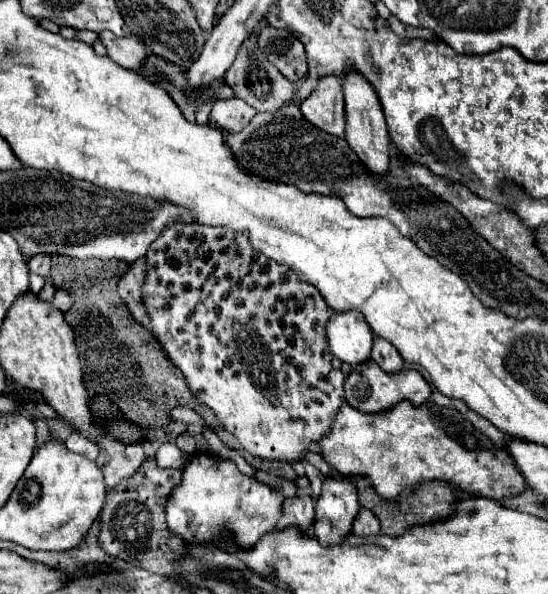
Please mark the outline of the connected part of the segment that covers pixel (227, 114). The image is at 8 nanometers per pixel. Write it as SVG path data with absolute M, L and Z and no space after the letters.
M232 97L226 101L214 103L208 121L216 123L218 127L222 127L230 133L236 133L236 131L242 131L254 115L256 115L254 107L248 107L244 101Z

